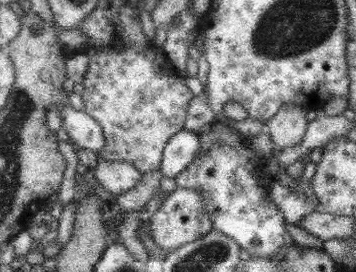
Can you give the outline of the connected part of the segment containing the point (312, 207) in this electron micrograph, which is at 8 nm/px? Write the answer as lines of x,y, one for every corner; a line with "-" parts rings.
299,179
301,184
295,192
285,185
274,182
269,189
269,196
281,208
283,216
289,223
299,226
299,219
319,209
319,198
315,196
313,187
307,181

